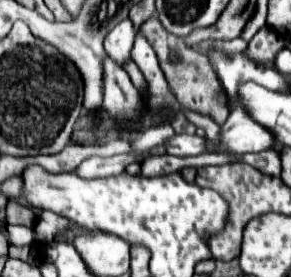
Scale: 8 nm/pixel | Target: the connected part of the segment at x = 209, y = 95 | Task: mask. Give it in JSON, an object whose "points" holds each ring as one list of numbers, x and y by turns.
{"points":[[156,17,148,19,140,27,140,31,148,37,152,47,156,49,156,55,158,55,160,67,164,71,164,77,168,81,168,87,174,93,174,97,178,99,178,103,184,109,190,109,190,111,196,111,196,113,202,113,202,115,210,115,218,125,222,125,228,119,230,109,228,109,224,89,220,87,220,81,218,81,208,57,202,55,200,51,188,47,184,43,184,39,176,39,176,35,170,35]]}

